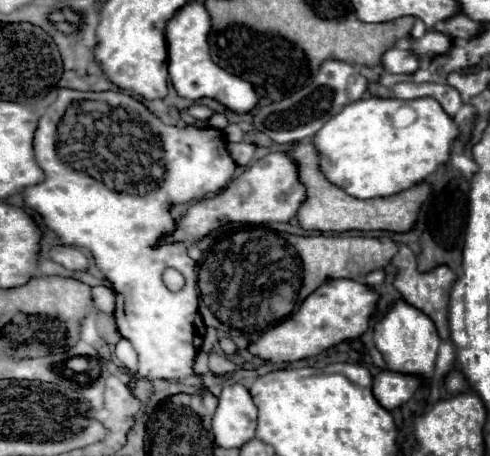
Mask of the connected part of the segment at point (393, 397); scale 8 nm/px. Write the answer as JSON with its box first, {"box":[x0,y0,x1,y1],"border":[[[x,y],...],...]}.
{"box":[372,371,420,411],"border":[[[380,371],[374,377],[374,385],[372,385],[372,393],[376,397],[376,401],[392,411],[400,405],[404,405],[420,387],[420,379],[412,377],[412,375],[402,375],[402,373],[392,373],[392,371]]]}

